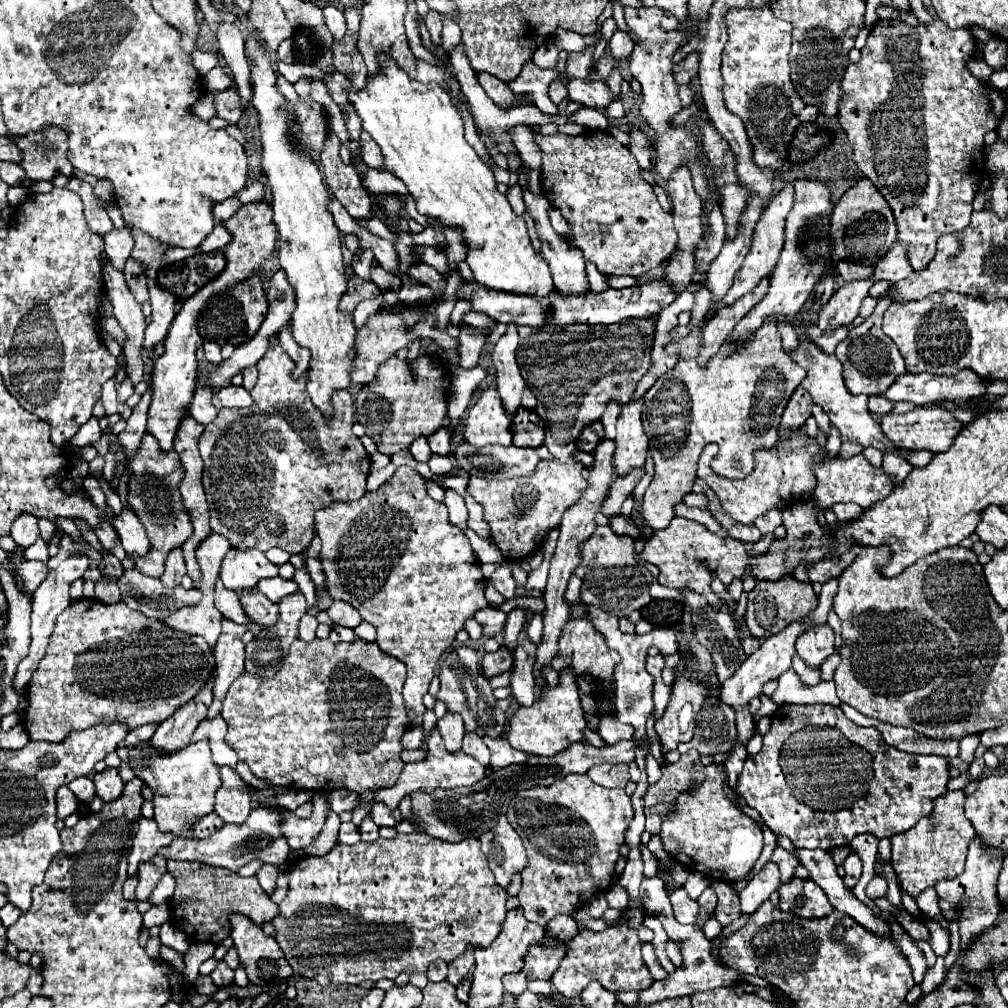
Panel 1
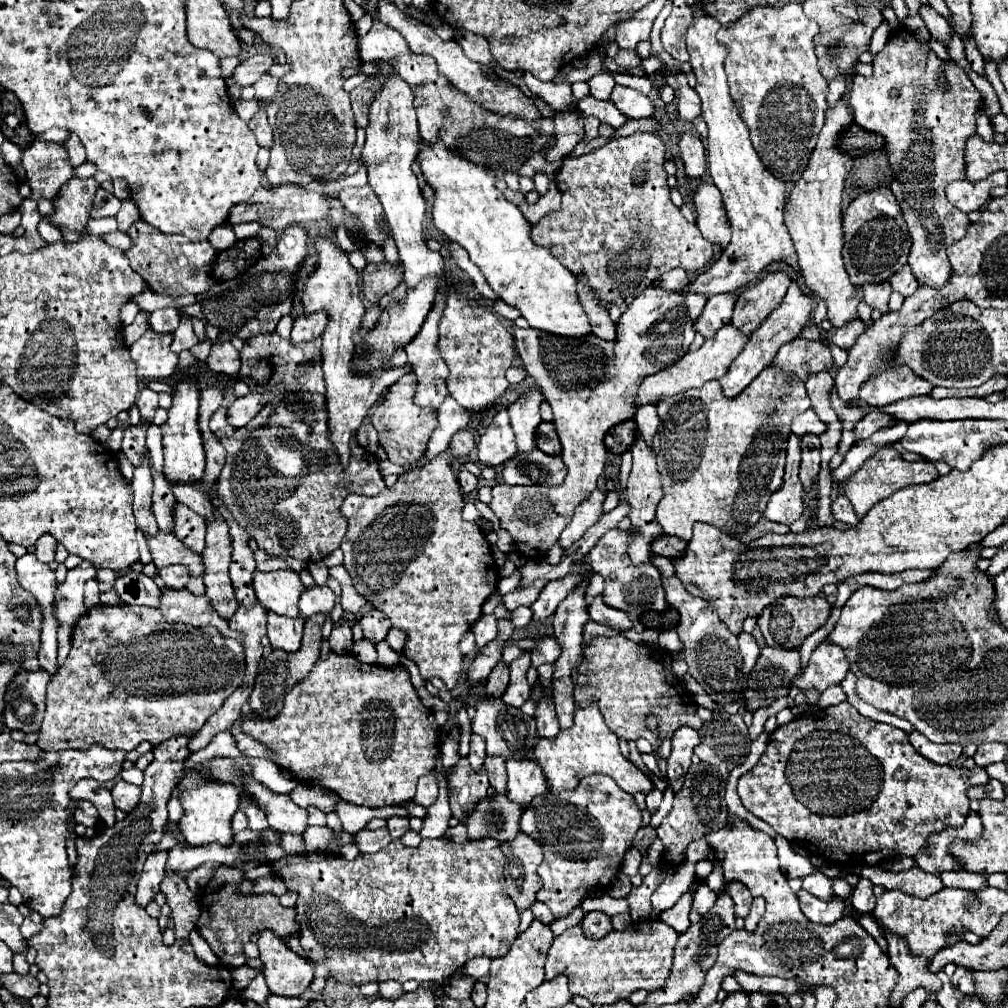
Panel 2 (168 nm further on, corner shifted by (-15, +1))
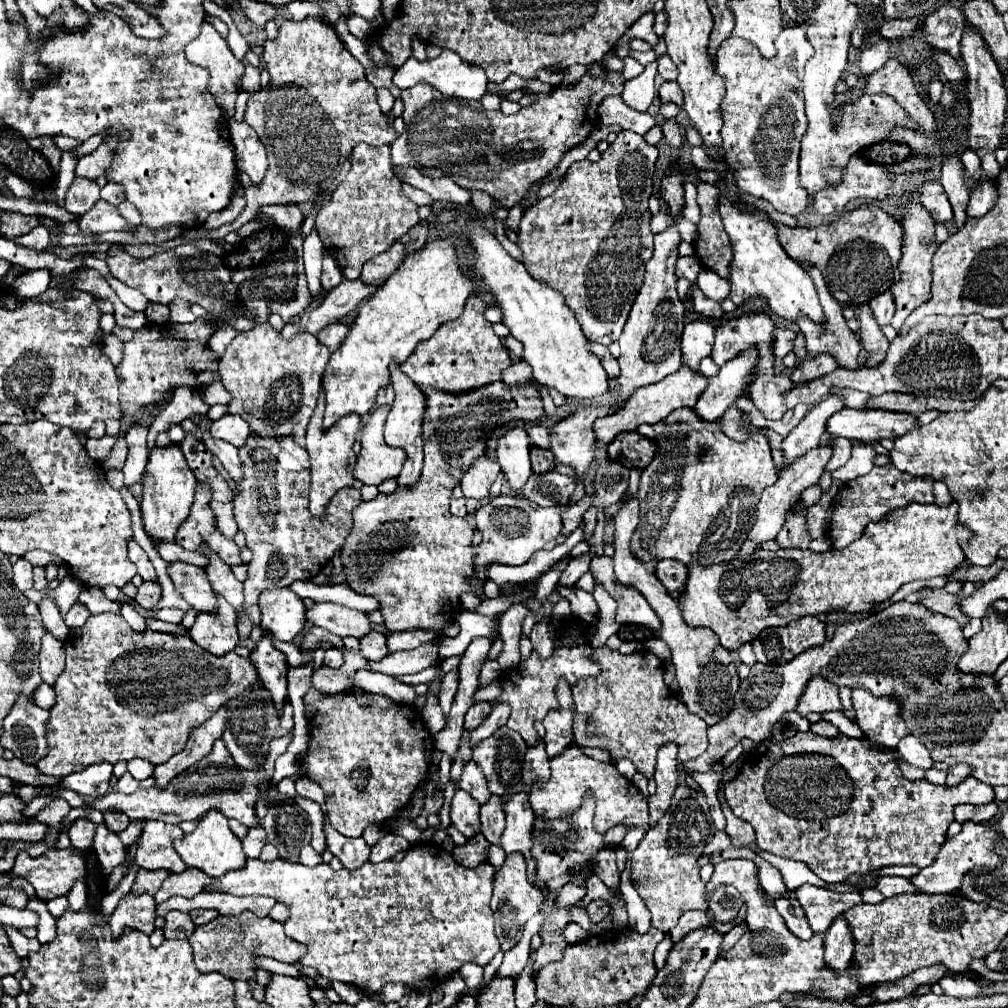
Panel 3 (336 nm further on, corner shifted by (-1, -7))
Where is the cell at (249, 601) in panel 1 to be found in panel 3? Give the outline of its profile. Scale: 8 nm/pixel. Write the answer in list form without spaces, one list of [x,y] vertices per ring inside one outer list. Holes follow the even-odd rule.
[[[263,631],[261,641],[253,649],[249,657],[259,673],[261,683],[271,691],[271,699],[277,705],[277,711],[281,711],[283,701],[287,697],[287,669],[289,663],[285,655],[273,647],[271,631]]]

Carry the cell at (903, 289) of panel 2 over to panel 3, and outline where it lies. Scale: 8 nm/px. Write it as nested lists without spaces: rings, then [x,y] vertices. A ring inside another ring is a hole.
[[[885,291],[885,293],[877,295],[877,297],[873,297],[869,301],[869,307],[873,309],[873,315],[875,315],[875,319],[877,319],[879,325],[889,323],[891,317],[893,317],[893,313],[895,313],[895,301],[893,301],[891,291]]]

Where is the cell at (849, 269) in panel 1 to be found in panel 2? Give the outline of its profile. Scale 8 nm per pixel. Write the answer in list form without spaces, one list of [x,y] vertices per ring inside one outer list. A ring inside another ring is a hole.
[[[879,283],[879,285],[863,285],[863,299],[869,307],[879,309],[881,313],[887,313],[889,307],[889,295],[891,295],[891,285],[889,283]]]

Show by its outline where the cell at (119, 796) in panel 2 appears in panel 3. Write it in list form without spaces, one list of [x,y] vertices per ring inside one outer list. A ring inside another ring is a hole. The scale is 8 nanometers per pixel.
[[[105,811],[103,813],[103,819],[105,819],[105,825],[117,833],[117,831],[123,831],[127,825],[129,825],[129,817],[125,817],[125,813],[121,811]]]

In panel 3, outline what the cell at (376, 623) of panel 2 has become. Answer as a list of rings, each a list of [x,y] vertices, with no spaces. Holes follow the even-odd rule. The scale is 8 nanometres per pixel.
[[[369,631],[367,635],[363,635],[359,639],[361,647],[359,647],[359,653],[369,659],[369,661],[379,661],[387,655],[387,647],[385,647],[385,635],[379,633],[379,631]]]

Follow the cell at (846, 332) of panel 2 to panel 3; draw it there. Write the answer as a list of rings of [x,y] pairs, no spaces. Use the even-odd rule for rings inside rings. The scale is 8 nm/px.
[[[819,353],[819,355],[807,355],[805,361],[801,365],[797,365],[791,373],[791,379],[795,383],[803,383],[803,381],[809,381],[813,377],[819,377],[819,375],[827,375],[831,373],[837,365],[835,357],[833,355],[827,355],[827,353]]]

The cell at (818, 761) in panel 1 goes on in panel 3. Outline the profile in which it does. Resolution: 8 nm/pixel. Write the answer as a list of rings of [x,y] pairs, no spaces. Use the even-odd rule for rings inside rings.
[[[805,731],[805,733],[797,733],[789,739],[783,739],[783,741],[773,741],[773,739],[767,739],[763,743],[759,743],[743,761],[741,769],[739,769],[739,775],[725,785],[725,799],[729,803],[729,807],[733,809],[733,813],[751,823],[753,829],[755,829],[755,835],[757,835],[757,845],[763,849],[763,851],[769,851],[773,855],[779,855],[779,857],[785,857],[785,859],[793,859],[793,861],[803,861],[809,865],[809,869],[821,877],[823,881],[827,883],[841,883],[845,881],[849,875],[857,873],[857,875],[867,875],[879,867],[885,867],[885,865],[915,865],[915,867],[927,867],[929,863],[933,863],[941,843],[945,841],[947,837],[947,827],[951,825],[953,821],[953,807],[959,805],[959,803],[973,803],[973,805],[983,805],[983,803],[989,803],[995,799],[993,795],[993,787],[981,783],[979,779],[975,777],[967,777],[963,779],[959,785],[955,787],[947,787],[947,785],[933,785],[925,779],[921,781],[909,781],[903,777],[901,773],[901,767],[895,759],[895,749],[889,749],[889,747],[883,747],[883,745],[877,745],[865,737],[861,739],[853,739],[853,737],[847,737],[843,733],[839,733],[837,737],[829,739],[829,737],[821,737],[821,735],[815,735],[813,731]]]

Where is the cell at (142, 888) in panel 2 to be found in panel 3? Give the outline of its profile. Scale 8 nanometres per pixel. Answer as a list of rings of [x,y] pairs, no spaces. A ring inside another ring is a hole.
[[[129,891],[117,905],[117,909],[113,911],[111,915],[111,931],[113,935],[119,935],[125,927],[133,927],[133,929],[139,929],[147,935],[153,933],[155,925],[155,901],[149,893],[141,893],[141,895],[135,895],[133,891]]]

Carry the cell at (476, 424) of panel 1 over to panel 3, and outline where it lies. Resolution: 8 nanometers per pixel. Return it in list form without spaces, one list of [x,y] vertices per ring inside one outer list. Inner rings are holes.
[[[489,451],[481,457],[477,457],[467,473],[461,479],[463,497],[473,497],[477,501],[483,501],[489,497],[489,485],[495,481],[495,477],[501,473],[501,467],[497,463],[497,457],[493,457]]]

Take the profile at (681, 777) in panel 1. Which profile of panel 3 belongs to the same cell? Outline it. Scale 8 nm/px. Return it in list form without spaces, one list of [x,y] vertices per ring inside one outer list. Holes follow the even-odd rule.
[[[679,785],[673,793],[671,807],[659,819],[655,827],[649,829],[645,839],[633,851],[633,871],[631,881],[647,909],[651,911],[653,927],[669,931],[677,925],[677,919],[689,909],[705,907],[705,883],[699,877],[697,859],[701,857],[705,845],[715,833],[713,819],[709,815],[709,805],[705,793],[689,785]]]

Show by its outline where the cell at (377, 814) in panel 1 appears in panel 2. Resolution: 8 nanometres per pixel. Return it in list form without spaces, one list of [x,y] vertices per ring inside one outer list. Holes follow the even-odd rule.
[[[391,817],[387,821],[387,829],[389,829],[391,837],[397,841],[397,839],[401,839],[409,831],[409,819],[407,817]]]

